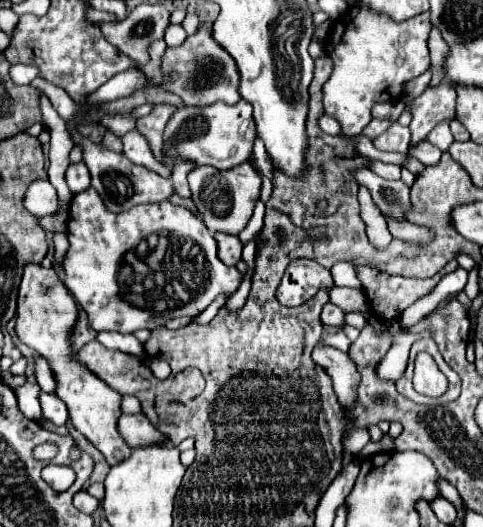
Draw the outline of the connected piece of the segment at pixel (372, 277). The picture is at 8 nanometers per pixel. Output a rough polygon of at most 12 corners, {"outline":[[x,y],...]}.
{"outline":[[450,261],[428,279],[408,279],[356,267],[372,311],[392,321],[428,293]]}

